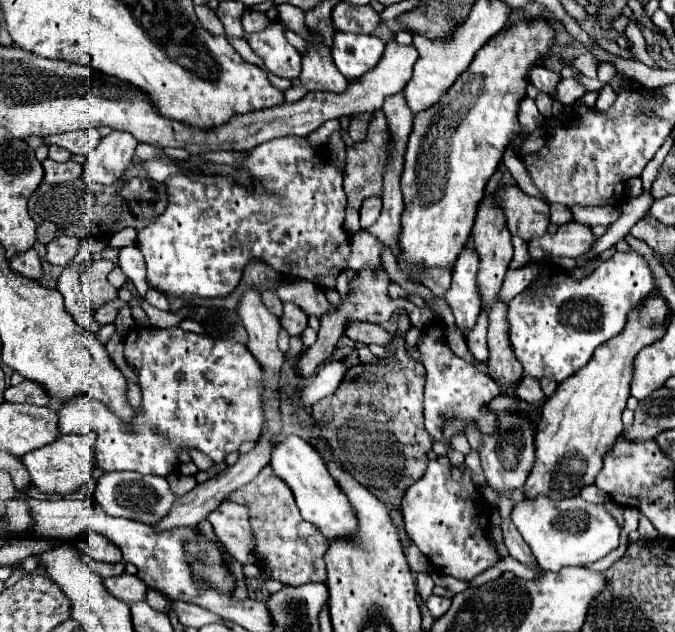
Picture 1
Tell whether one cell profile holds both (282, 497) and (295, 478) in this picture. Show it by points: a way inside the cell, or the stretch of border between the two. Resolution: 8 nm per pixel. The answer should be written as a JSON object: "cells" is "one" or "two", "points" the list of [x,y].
{"cells":"two","points":[[268,466],[270,472],[275,474],[276,478],[281,479],[283,483],[286,483],[293,492],[303,519],[316,525],[330,542]]}

